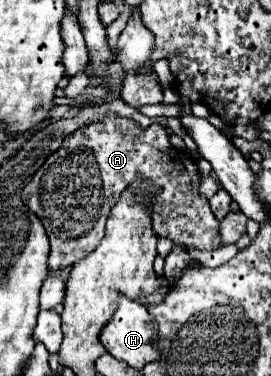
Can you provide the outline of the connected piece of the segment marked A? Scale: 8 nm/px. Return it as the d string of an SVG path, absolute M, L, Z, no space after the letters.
M110 116L104 118L100 124L90 124L88 128L80 128L80 132L68 136L68 140L64 140L64 148L60 148L60 152L54 152L22 190L22 202L42 220L50 238L50 272L62 272L64 268L74 266L96 250L96 246L104 238L106 218L112 206L120 200L122 192L128 190L138 178L146 178L152 184L150 214L154 232L158 236L170 238L182 250L214 250L224 246L220 240L220 222L212 214L208 200L202 198L198 190L202 174L196 160L186 152L176 150L168 140L168 132L160 124L152 124L143 131L141 126L132 120Z

